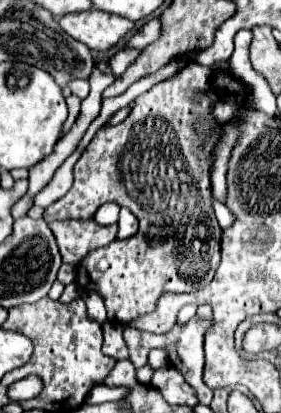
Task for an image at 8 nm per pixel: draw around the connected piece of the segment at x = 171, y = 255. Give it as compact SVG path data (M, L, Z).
M190 62L172 78L142 94L124 122L110 126L92 138L90 148L74 166L74 184L70 192L46 208L44 220L90 220L102 204L114 202L118 206L126 206L138 218L140 232L128 240L116 240L116 244L102 248L100 254L86 256L86 260L76 268L76 282L80 288L94 288L104 298L108 320L112 322L132 322L134 318L152 312L156 308L156 300L164 292L192 292L196 288L204 288L214 278L220 262L222 230L212 208L210 166L212 150L222 138L222 126L212 114L210 98L204 94L208 86L210 70L198 62Z

